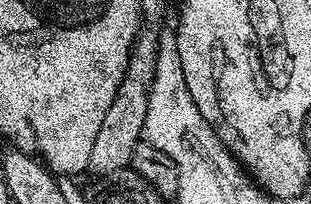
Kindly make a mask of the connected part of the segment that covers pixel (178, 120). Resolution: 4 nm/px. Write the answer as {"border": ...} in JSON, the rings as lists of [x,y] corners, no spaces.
{"border":[[[165,31],[159,33],[159,54],[157,55],[157,71],[151,84],[149,95],[149,111],[145,111],[143,124],[143,141],[157,147],[157,151],[175,153],[174,159],[183,155],[199,157],[199,153],[209,153],[215,149],[215,128],[197,111],[197,103],[193,103],[193,95],[185,83],[185,71],[181,63],[181,55],[177,51],[175,33]]]}

